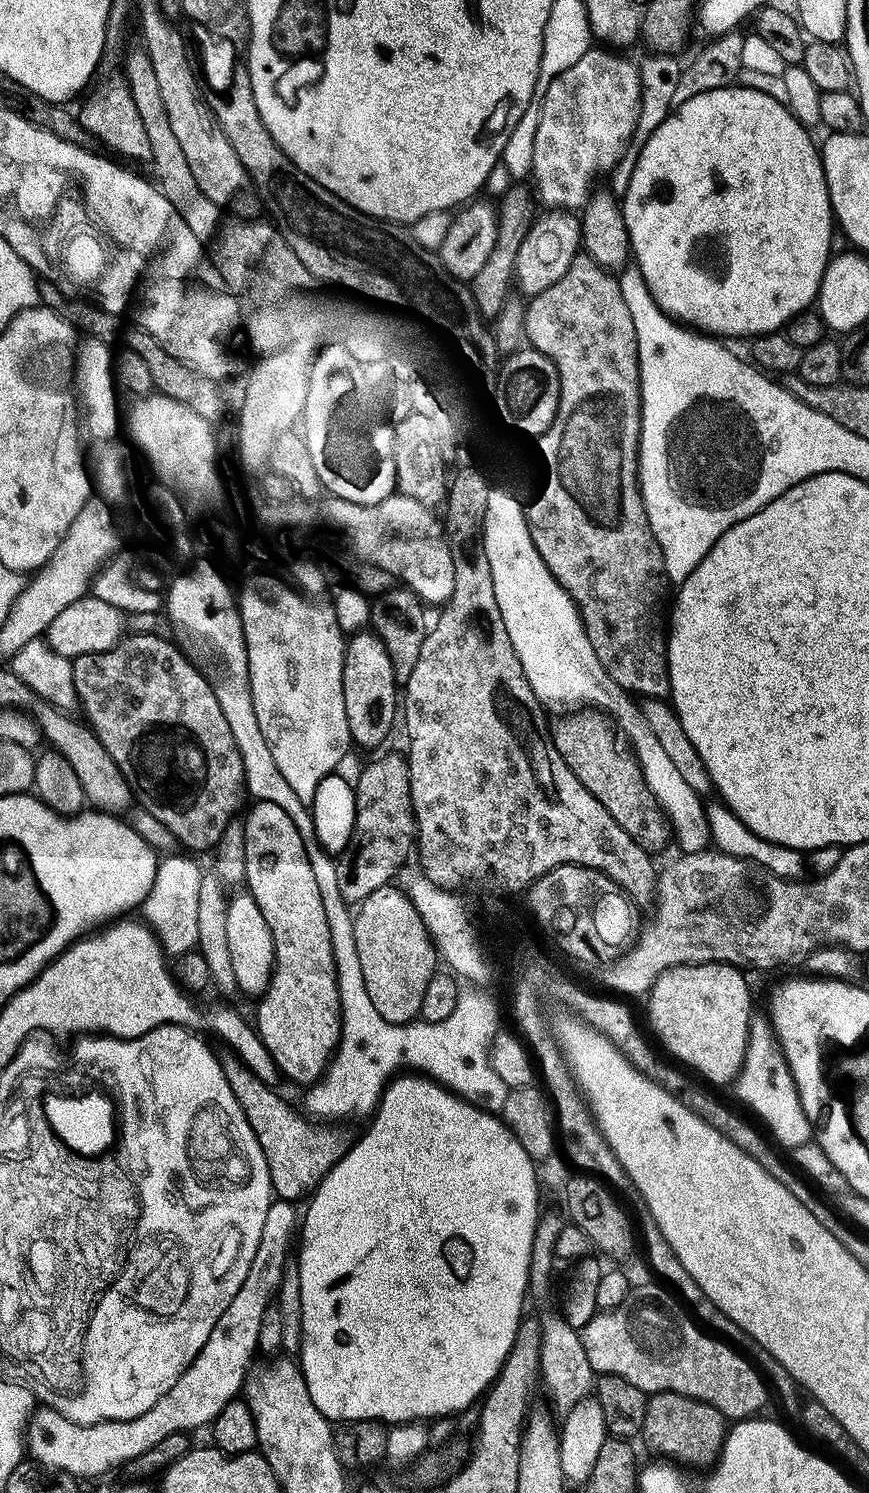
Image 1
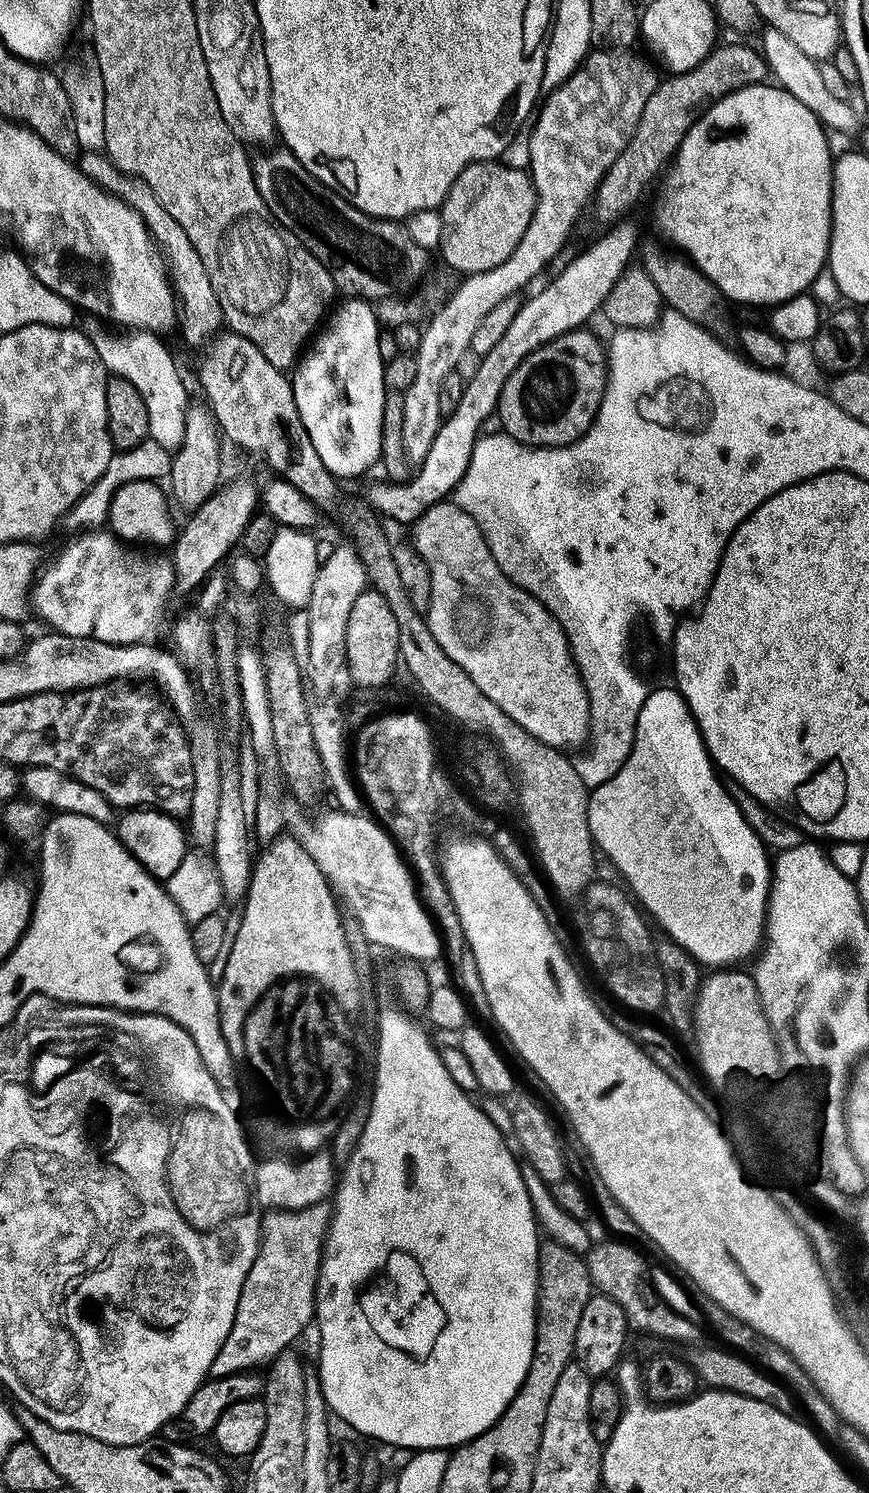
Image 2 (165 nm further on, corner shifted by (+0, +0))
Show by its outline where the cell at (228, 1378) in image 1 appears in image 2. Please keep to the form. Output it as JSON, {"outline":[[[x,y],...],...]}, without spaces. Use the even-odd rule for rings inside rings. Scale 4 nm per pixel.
{"outline":[[[327,1203],[316,1204],[309,1209],[298,1209],[296,1211],[272,1210],[269,1211],[262,1220],[263,1236],[260,1241],[260,1249],[254,1258],[254,1266],[250,1266],[250,1274],[246,1274],[246,1282],[242,1282],[242,1294],[238,1298],[238,1310],[234,1314],[234,1322],[230,1326],[230,1334],[226,1334],[226,1342],[218,1350],[218,1354],[212,1363],[211,1375],[217,1376],[233,1376],[235,1372],[250,1372],[267,1365],[284,1349],[291,1349],[304,1332],[307,1324],[313,1323],[316,1314],[316,1283],[320,1277],[320,1261],[324,1258],[324,1242],[328,1235],[328,1225],[332,1222],[332,1208]]]}

